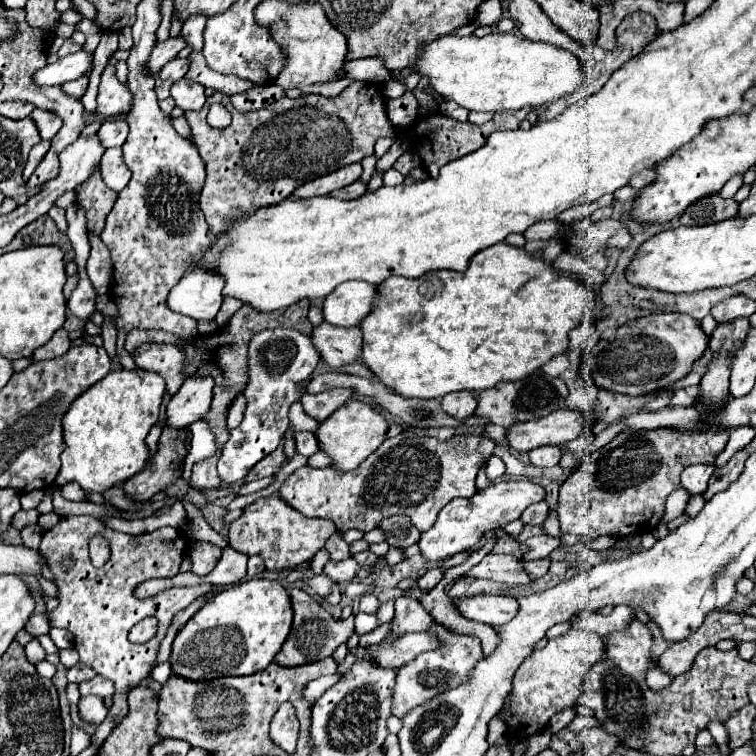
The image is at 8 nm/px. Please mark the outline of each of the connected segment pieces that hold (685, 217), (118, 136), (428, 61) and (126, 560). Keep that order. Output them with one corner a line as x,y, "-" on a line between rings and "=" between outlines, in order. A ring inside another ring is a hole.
713,193
691,203
679,217
679,223
709,225
709,223
719,223
723,219
737,217
737,213
739,213
739,203
735,199
723,199
719,193
=
113,121
113,123
103,123
97,137
103,147
121,147
127,141
129,125
127,121
=
491,33
491,35
487,35
487,37
451,37
451,35
447,35
447,37
441,37
441,39
435,39
433,43
429,43
429,45
425,47
425,53
421,53
421,57
419,57
419,61
415,63
415,67
419,69
421,75
431,77
431,87
433,87
439,95
443,95
445,99
451,99
451,101
455,101
457,105
461,105
461,107
465,107
465,109
469,109
469,111
493,111
493,113
495,113
495,111
505,111
505,109
515,111
515,109
523,109
523,107
527,107
527,105
529,105
531,109
537,109
537,107
541,107
541,105
551,105
553,101
575,93
575,91
579,89
579,85
583,83
583,79
585,79
585,73
583,73
583,69
581,69
579,59
577,59
573,53
569,53
567,49
555,47
555,45
551,45
551,43
535,43
535,41
521,39
521,37
511,35
511,33
=
89,515
63,517
59,525
43,533
39,551
47,557
49,569
55,575
55,585
59,587
59,607
55,611
49,611
47,617
53,627
65,627
73,633
73,647
79,651
83,665
91,667
97,675
113,681
115,693
113,705
109,709
109,719
113,719
115,725
119,725
123,717
127,717
129,689
137,687
141,679
151,675
151,669
159,655
159,645
167,635
173,617
211,589
211,585
202,583
195,587
173,587
143,601
133,597
133,589
137,587
137,583
145,579
177,575
187,550
187,535
175,527
161,527
153,533
133,537
119,531
103,529
103,523
97,517
-
93,535
101,535
103,539
107,539
111,549
109,561
99,569
95,569
89,559
89,539
-
65,557
73,557
73,565
69,571
63,569
-
149,615
157,617
159,621
157,635
143,645
129,643
129,629

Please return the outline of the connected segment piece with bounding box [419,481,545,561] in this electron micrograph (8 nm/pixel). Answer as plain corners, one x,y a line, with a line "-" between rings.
531,481
491,483
485,491
475,493
473,499
455,499
455,501
449,501
439,511
437,523
429,531
425,531
421,535
419,549
421,549
421,553
429,561
435,561
435,559
443,559
443,557
451,557
455,553
461,553
461,551
473,547
485,531
495,531
495,529
505,527
507,523
519,519
521,513
529,505
543,501
543,497
545,497
543,487
537,485
537,483
531,483

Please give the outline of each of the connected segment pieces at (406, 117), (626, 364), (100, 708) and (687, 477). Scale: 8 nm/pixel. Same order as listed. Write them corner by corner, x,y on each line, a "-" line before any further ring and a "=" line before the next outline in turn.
405,91
399,99
387,99
387,115
395,127
411,125
417,119
419,103
411,91
=
655,313
619,327
611,337
603,337
591,351
585,351
581,373
603,389
625,395
649,395
683,379
707,347
709,335
695,319
683,313
=
95,695
81,697
81,701
79,701
79,717
89,725
99,727
107,717
107,707
103,705
103,699
95,697
=
691,465
681,473
681,483
685,489
695,495
695,493
705,493
707,491
707,481
711,473
715,471
713,465

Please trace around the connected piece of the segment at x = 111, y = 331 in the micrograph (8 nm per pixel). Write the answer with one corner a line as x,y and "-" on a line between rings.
105,317
102,324
103,347
107,351
109,357
113,359
116,356
116,339
117,328
115,326
115,320
111,317

